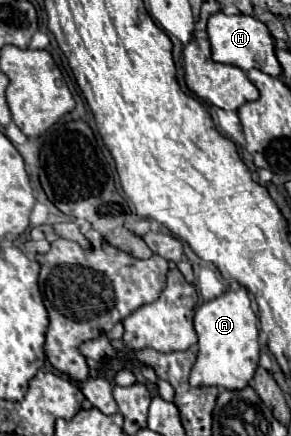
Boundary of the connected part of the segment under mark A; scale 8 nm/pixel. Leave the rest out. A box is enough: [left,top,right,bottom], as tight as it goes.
[189,291,259,391]

